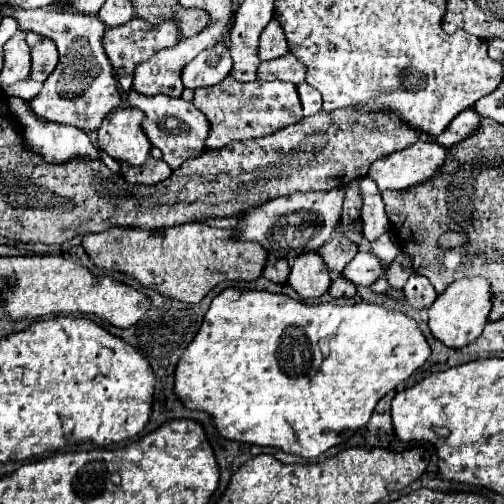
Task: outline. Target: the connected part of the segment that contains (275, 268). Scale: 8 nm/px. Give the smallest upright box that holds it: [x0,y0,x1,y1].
[264,259,290,285]

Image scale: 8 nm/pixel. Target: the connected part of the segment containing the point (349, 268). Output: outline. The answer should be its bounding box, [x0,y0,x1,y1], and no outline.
[340,251,382,287]

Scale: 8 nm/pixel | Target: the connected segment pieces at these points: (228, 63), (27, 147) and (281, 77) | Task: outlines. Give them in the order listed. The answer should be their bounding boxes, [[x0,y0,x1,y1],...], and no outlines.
[[182,43,232,89],[8,97,102,165],[258,53,306,85]]

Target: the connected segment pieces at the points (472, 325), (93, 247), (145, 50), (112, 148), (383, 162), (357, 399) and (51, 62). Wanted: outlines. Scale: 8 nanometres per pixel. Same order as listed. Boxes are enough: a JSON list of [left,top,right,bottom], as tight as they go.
[[428,277,490,349],[82,221,264,303],[102,17,180,91],[98,107,150,167],[368,141,448,191],[174,287,430,459],[30,37,58,81]]

